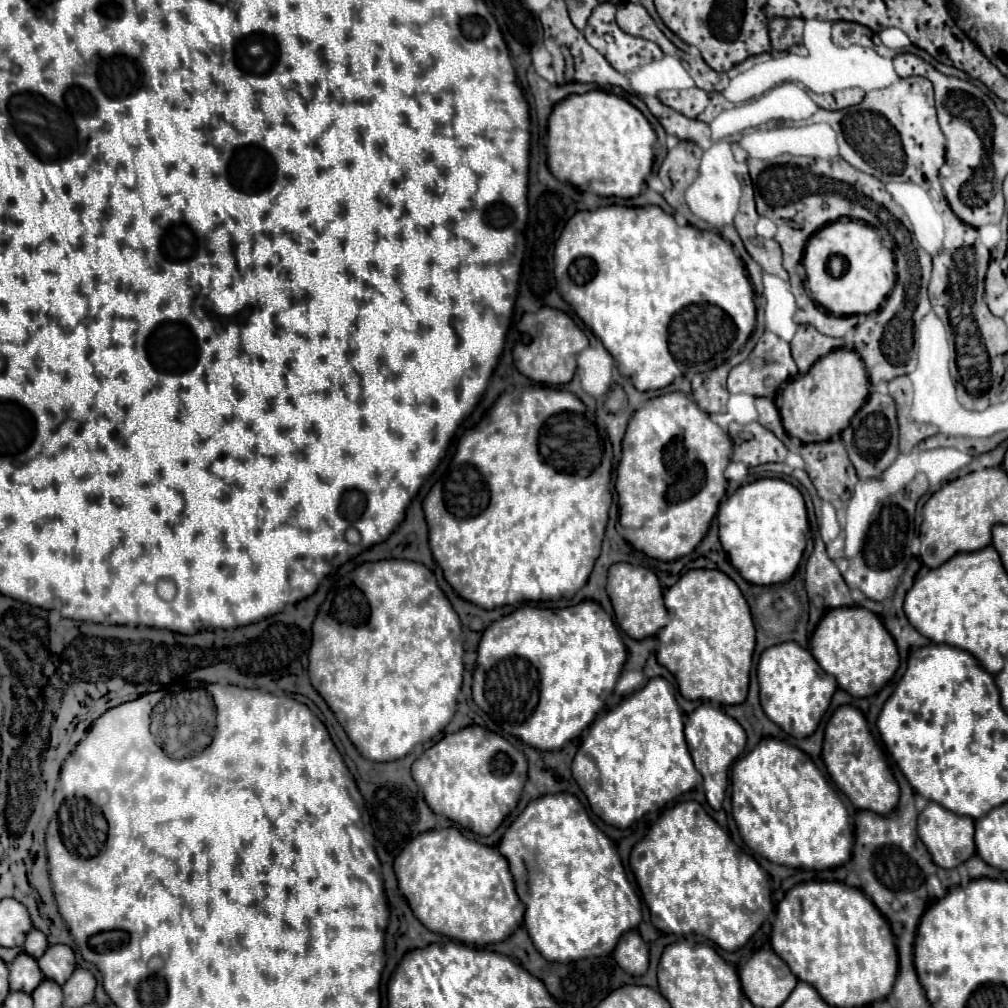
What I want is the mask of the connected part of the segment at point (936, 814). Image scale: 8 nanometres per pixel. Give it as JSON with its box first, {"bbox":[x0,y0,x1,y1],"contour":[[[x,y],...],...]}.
{"bbox":[917,803,975,869],"contour":[[[929,803],[919,819],[917,819],[917,833],[927,851],[931,853],[935,865],[943,869],[953,869],[961,863],[965,863],[971,855],[975,855],[975,843],[973,843],[973,819],[971,817],[961,817],[955,815],[953,811],[947,811],[945,807],[939,807],[939,803]]]}

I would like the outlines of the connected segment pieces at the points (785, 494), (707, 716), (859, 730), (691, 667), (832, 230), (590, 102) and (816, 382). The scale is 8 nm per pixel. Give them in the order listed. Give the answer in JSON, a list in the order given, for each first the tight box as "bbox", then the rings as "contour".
[{"bbox":[719,479,807,585],"contour":[[[757,479],[719,505],[719,539],[731,565],[755,585],[785,583],[795,573],[807,543],[807,511],[797,487],[783,479]]]},{"bbox":[685,705,745,809],"contour":[[[699,705],[693,713],[687,715],[685,721],[685,739],[691,751],[691,757],[695,761],[695,767],[703,775],[703,787],[707,803],[713,809],[721,809],[721,803],[725,799],[725,791],[729,785],[729,767],[735,761],[735,757],[745,749],[745,729],[729,717],[725,711],[711,707],[711,705]]]},{"bbox":[823,705,899,813],"contour":[[[841,705],[825,727],[823,761],[835,785],[849,797],[857,809],[869,809],[873,813],[891,813],[899,801],[899,785],[887,767],[885,755],[869,733],[867,721],[859,709]]]},{"bbox":[657,569,755,705],"contour":[[[691,569],[663,597],[669,623],[657,633],[657,661],[677,679],[679,693],[685,699],[709,699],[723,705],[745,701],[755,625],[735,581],[717,569]]]},{"bbox":[803,219,897,315],"contour":[[[855,219],[827,223],[827,227],[821,227],[815,235],[811,235],[805,245],[803,267],[813,299],[833,315],[873,313],[897,281],[891,251],[883,247],[871,225]]]},{"bbox":[547,91,657,197],"contour":[[[589,91],[583,95],[569,95],[563,103],[557,103],[547,123],[547,165],[549,171],[563,183],[575,185],[579,191],[589,191],[601,197],[637,197],[645,185],[645,177],[653,167],[653,143],[657,135],[651,129],[645,115],[629,101],[605,93]]]},{"bbox":[779,347,869,443],"contour":[[[841,347],[817,359],[807,373],[787,381],[779,395],[779,413],[789,435],[801,439],[803,443],[827,441],[841,433],[857,409],[865,403],[869,395],[869,377],[859,355],[853,349]]]}]

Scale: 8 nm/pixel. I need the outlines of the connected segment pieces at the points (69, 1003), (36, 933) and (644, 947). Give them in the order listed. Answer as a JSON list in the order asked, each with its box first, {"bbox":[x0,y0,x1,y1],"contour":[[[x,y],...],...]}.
[{"bbox":[63,969,95,1007],"contour":[[[75,969],[71,979],[63,985],[63,1005],[65,1007],[83,1007],[93,1001],[93,991],[95,991],[95,977],[87,969]]]},{"bbox":[23,929,49,959],"contour":[[[31,929],[31,931],[27,933],[23,951],[25,951],[27,955],[31,955],[33,959],[39,959],[39,957],[45,953],[47,945],[49,945],[49,943],[47,943],[47,937],[45,937],[39,929]]]},{"bbox":[613,931,649,975],"contour":[[[627,931],[627,935],[619,939],[619,947],[615,947],[613,959],[629,975],[643,975],[649,967],[649,945],[637,931]]]}]

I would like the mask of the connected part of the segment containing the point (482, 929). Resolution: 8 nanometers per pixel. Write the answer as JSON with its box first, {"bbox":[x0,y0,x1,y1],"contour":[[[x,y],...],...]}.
{"bbox":[393,827,525,945],"contour":[[[455,827],[441,831],[433,829],[415,837],[399,853],[393,869],[399,881],[399,891],[405,895],[415,917],[435,933],[447,935],[467,945],[489,945],[507,939],[523,923],[525,907],[517,895],[515,879],[509,871],[507,859],[503,859],[503,855],[495,847],[463,837]]]}

